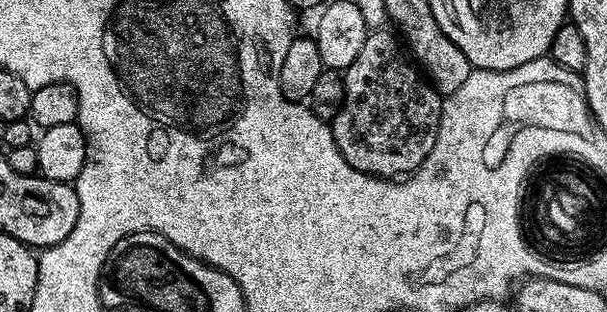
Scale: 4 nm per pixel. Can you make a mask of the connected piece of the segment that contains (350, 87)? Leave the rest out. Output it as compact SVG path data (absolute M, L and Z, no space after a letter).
M374 29L367 34L364 46L360 48L360 53L356 53L356 61L346 68L344 78L344 105L332 121L334 140L344 161L348 161L352 169L366 175L376 175L379 179L393 180L395 177L413 175L424 157L432 153L432 145L436 145L438 126L442 120L443 96L430 86L423 72L411 62L399 36L390 29Z

